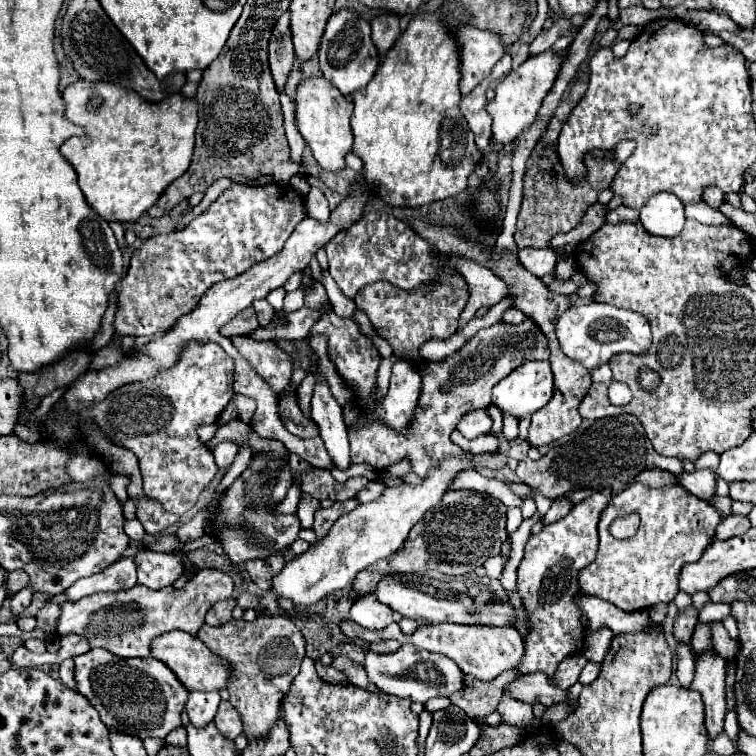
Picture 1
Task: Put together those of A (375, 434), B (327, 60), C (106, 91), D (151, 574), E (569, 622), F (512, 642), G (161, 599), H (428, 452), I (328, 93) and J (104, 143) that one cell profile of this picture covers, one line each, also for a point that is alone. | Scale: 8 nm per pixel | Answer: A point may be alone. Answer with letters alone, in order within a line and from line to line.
A H
B
C J
D
E
F
G
I

